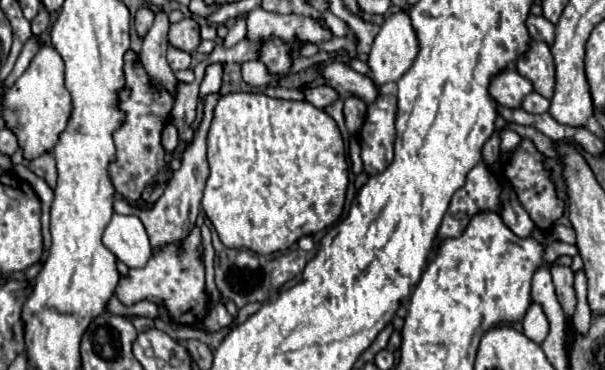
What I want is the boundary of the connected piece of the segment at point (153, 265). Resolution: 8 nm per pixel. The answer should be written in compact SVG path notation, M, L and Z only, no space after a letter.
M195 228L179 246L165 246L161 250L155 250L151 260L143 268L129 270L127 278L121 278L115 296L125 304L133 306L139 300L151 300L155 304L165 304L171 318L183 326L193 326L197 322L203 322L207 316L207 292L205 292L205 268L199 260L203 248L201 248L201 234L199 228Z

